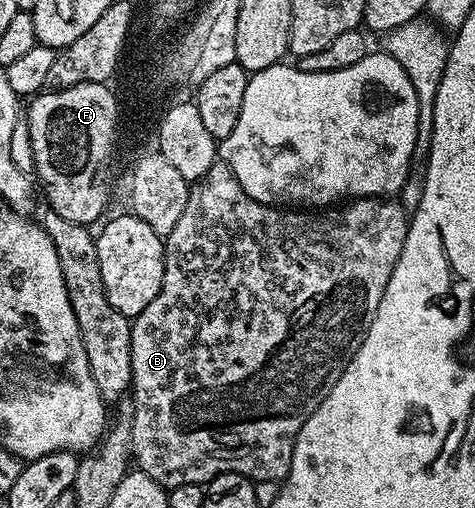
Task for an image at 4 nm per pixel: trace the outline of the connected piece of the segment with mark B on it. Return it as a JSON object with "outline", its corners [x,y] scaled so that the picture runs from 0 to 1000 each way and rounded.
{"outline":[[[457,317],[446,331],[402,362],[392,411],[383,411],[383,427],[375,427],[375,443],[358,451],[345,470],[345,543],[333,585],[299,608],[278,630],[278,661],[274,663],[274,711],[278,713],[278,756],[274,783],[282,797],[278,815],[278,884],[276,902],[293,925],[303,927],[333,955],[360,963],[375,955],[417,951],[436,953],[453,935],[491,927],[516,935],[520,943],[581,943],[594,947],[606,935],[606,917],[615,906],[615,886],[623,874],[623,854],[644,837],[644,829],[686,789],[695,766],[720,742],[728,719],[741,709],[762,679],[766,659],[787,632],[787,616],[796,616],[796,593],[804,593],[804,577],[813,577],[813,561],[821,553],[821,537],[829,537],[829,522],[838,522],[838,506],[846,506],[846,482],[855,482],[855,459],[863,423],[848,413],[840,398],[817,388],[779,392],[745,392],[693,413],[672,443],[697,467],[695,514],[682,506],[665,510],[678,490],[623,490],[615,498],[615,411],[592,411],[581,404],[535,396],[501,364],[501,348],[493,348],[480,323]]]}

